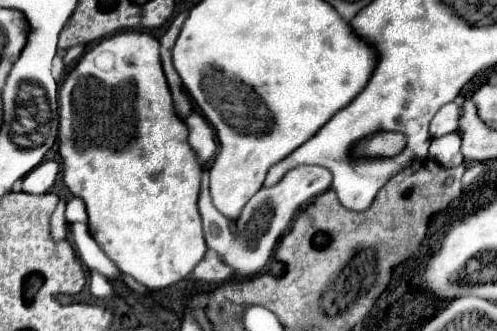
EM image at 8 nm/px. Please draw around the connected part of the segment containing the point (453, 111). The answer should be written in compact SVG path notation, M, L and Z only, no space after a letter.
M455 103L443 105L431 121L431 137L443 137L455 133L459 125L459 107Z

